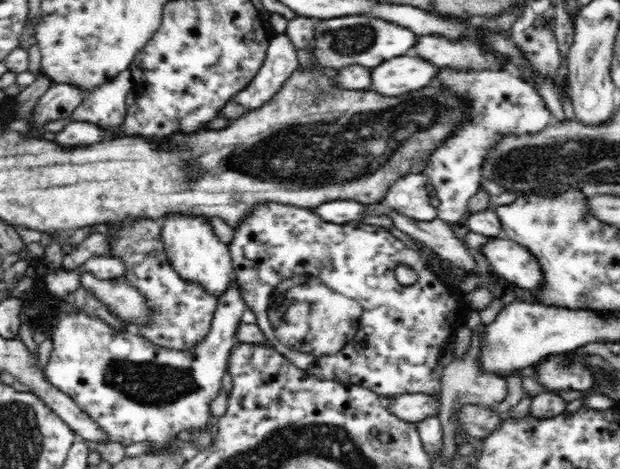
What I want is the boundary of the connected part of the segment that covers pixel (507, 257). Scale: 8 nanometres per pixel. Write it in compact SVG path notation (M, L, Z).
M489 237L479 249L493 267L493 273L524 290L537 290L543 284L536 257L524 246L506 237Z

